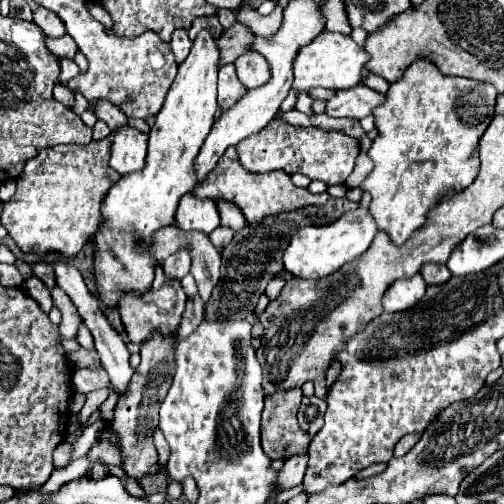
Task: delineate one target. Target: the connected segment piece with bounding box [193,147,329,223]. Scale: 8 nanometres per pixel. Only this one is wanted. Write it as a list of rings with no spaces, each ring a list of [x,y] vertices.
[[[229,147],[223,153],[223,157],[217,161],[217,165],[209,171],[207,179],[201,181],[199,185],[195,185],[193,193],[199,199],[225,199],[225,201],[235,203],[243,211],[247,223],[259,223],[267,215],[277,215],[277,213],[283,213],[283,211],[305,207],[305,205],[321,205],[321,203],[325,203],[329,199],[327,193],[313,195],[307,189],[295,187],[291,183],[291,177],[287,173],[283,173],[283,171],[249,173],[249,171],[245,171],[241,167],[241,163],[239,163],[239,159],[235,155],[237,155],[235,147]]]

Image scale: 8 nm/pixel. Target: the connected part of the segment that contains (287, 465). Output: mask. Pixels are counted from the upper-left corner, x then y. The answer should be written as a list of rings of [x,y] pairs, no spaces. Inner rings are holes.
[[[307,455],[289,457],[283,463],[283,467],[279,469],[279,487],[283,487],[283,491],[285,491],[295,485],[301,485],[305,469],[307,469]]]

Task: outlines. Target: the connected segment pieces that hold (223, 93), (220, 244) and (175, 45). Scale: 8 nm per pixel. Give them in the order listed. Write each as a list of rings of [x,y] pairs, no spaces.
[[[229,63],[227,67],[221,67],[221,75],[219,75],[219,107],[221,109],[229,109],[231,105],[235,105],[243,95],[247,93],[247,89],[243,87],[243,83],[237,79],[235,67]]]
[[[217,227],[209,237],[217,249],[223,249],[233,239],[233,231],[229,227]]]
[[[175,31],[169,45],[171,45],[171,51],[173,51],[173,55],[175,55],[175,61],[177,61],[177,65],[179,65],[181,61],[187,59],[193,43],[191,43],[191,39],[187,37],[187,31]]]

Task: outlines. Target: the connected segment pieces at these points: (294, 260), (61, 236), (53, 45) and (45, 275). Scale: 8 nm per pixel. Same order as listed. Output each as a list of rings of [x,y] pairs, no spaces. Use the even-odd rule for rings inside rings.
[[[364,191],[359,209],[347,211],[341,219],[337,219],[331,225],[325,225],[325,227],[309,225],[309,227],[299,229],[293,235],[289,247],[283,255],[285,271],[289,271],[293,277],[301,277],[301,279],[323,279],[323,277],[335,273],[347,261],[365,253],[377,233],[377,225],[369,212],[370,201],[370,194]]]
[[[103,139],[99,143],[91,141],[85,147],[79,145],[59,145],[51,149],[43,149],[37,157],[29,159],[21,177],[17,179],[17,191],[15,195],[3,205],[1,213],[1,225],[7,229],[7,233],[13,237],[17,247],[23,253],[61,253],[63,257],[73,257],[81,251],[81,247],[89,241],[89,237],[97,231],[101,223],[99,205],[107,191],[117,183],[121,177],[117,171],[111,169],[109,173],[109,139]]]
[[[63,35],[63,37],[59,37],[59,39],[49,39],[47,37],[47,41],[45,41],[45,45],[47,45],[47,49],[51,51],[51,53],[55,53],[59,59],[75,59],[75,53],[77,53],[77,47],[75,47],[75,41],[69,37],[69,35]]]
[[[35,263],[31,267],[33,267],[33,273],[47,285],[47,289],[55,287],[55,273],[53,273],[51,265],[47,265],[47,263]]]

